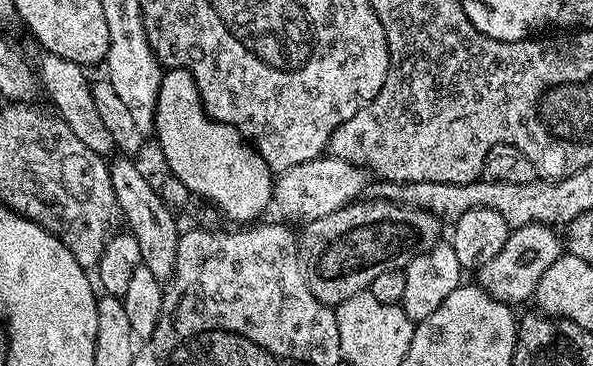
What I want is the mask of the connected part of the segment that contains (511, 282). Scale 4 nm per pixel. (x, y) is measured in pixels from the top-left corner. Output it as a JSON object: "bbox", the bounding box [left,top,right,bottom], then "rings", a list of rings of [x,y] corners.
{"bbox":[475,224,563,307],"rings":[[[535,224],[519,227],[510,232],[507,243],[503,243],[503,251],[499,251],[495,259],[491,259],[491,263],[483,263],[483,267],[476,270],[475,281],[497,300],[504,301],[510,307],[517,307],[520,301],[525,301],[528,297],[530,300],[536,294],[539,279],[543,279],[543,271],[547,271],[547,267],[551,267],[551,263],[555,263],[561,256],[563,256],[563,241],[554,226]]]}

